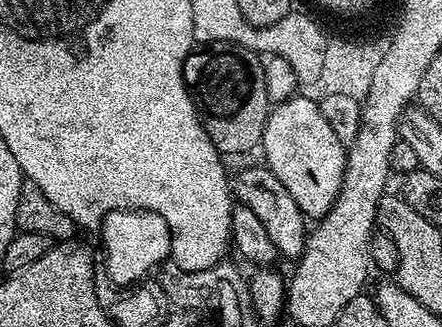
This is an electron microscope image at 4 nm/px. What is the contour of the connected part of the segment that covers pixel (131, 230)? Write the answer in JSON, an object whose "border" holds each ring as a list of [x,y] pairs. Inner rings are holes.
{"border":[[[125,208],[109,211],[102,220],[99,235],[103,238],[103,259],[107,266],[107,276],[118,287],[142,281],[147,274],[146,270],[153,267],[156,269],[171,254],[170,227],[167,226],[166,219],[155,211]]]}

